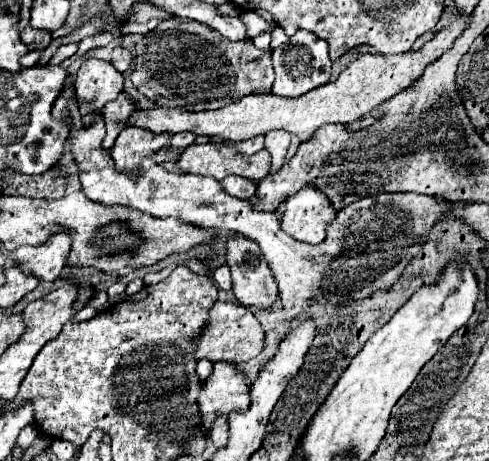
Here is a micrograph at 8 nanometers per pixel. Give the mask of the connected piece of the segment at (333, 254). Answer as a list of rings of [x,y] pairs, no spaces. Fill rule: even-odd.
[[[68,74],[64,80],[64,90],[52,106],[52,116],[58,122],[68,122],[72,126],[68,142],[74,162],[80,170],[82,192],[100,204],[130,206],[156,218],[176,218],[196,226],[230,230],[256,240],[270,268],[274,270],[288,320],[298,316],[310,298],[316,298],[320,304],[340,304],[352,298],[366,298],[380,288],[390,288],[422,248],[424,234],[444,212],[444,206],[434,196],[408,192],[376,194],[360,198],[360,202],[352,202],[352,206],[340,210],[340,214],[336,214],[336,218],[328,224],[324,242],[296,242],[292,236],[280,230],[280,222],[274,212],[254,212],[248,200],[232,198],[214,178],[170,174],[150,158],[144,158],[140,168],[130,176],[110,168],[108,152],[102,150],[102,138],[106,134],[104,118],[100,118],[96,126],[88,126],[88,130],[84,130],[84,126],[76,124],[76,120],[70,116],[72,100],[74,88],[72,76]],[[94,164],[98,164],[98,168],[92,168]]]

